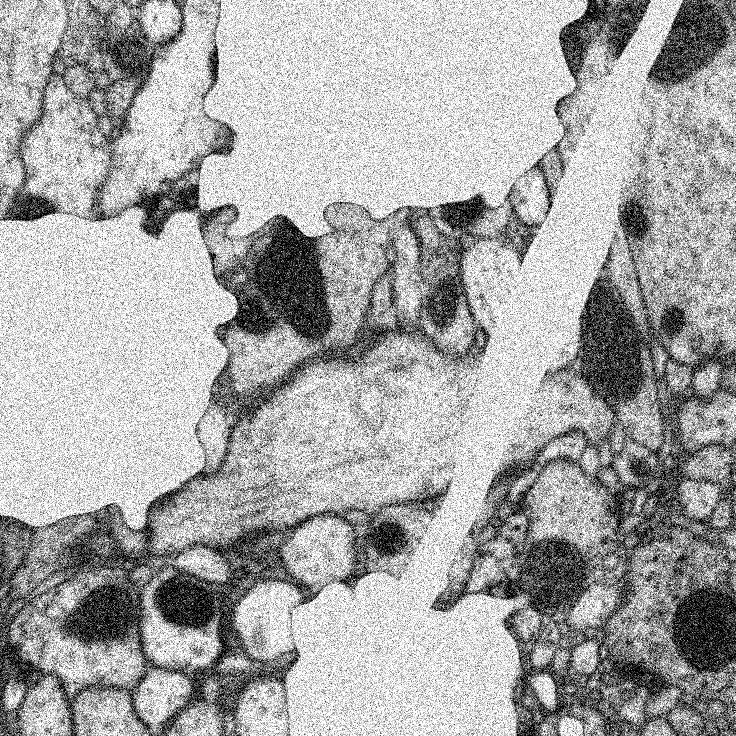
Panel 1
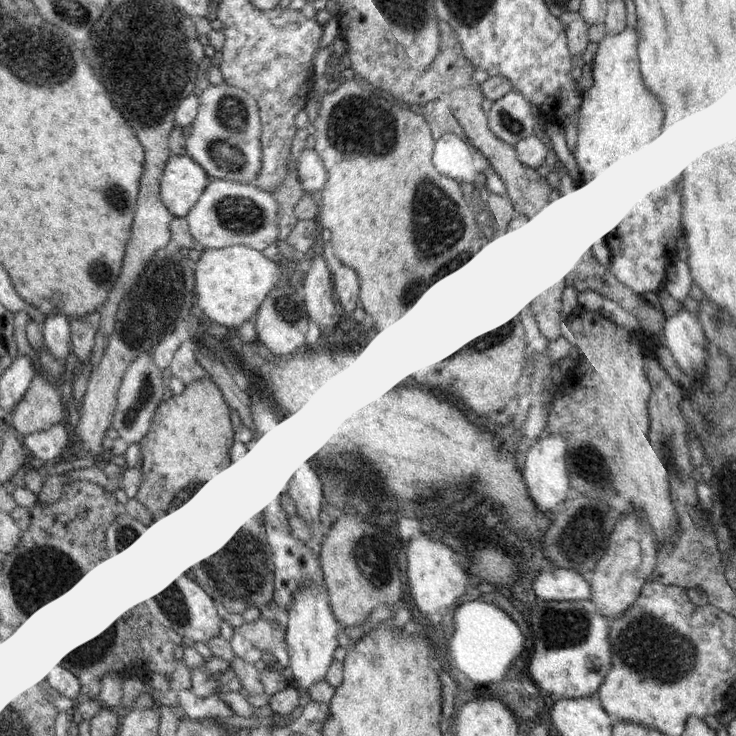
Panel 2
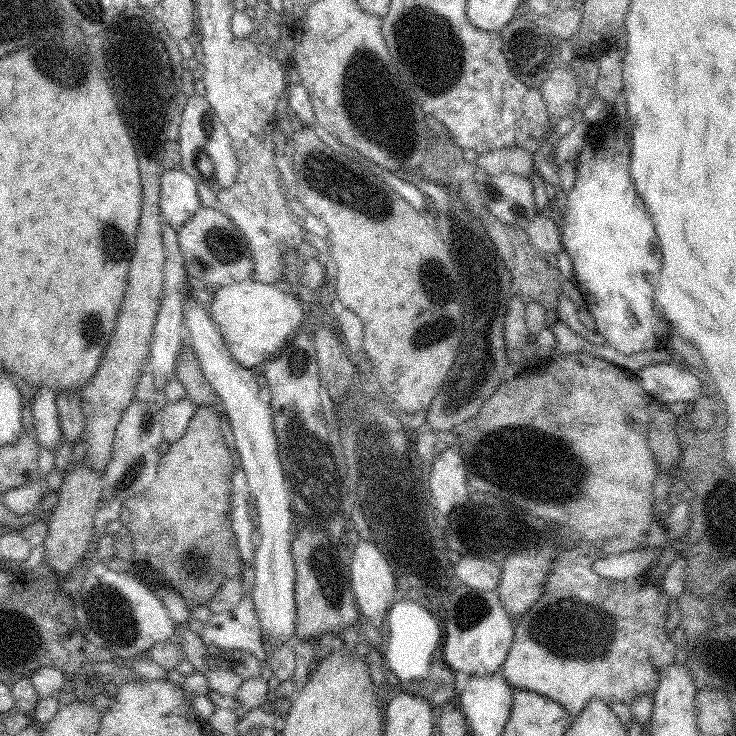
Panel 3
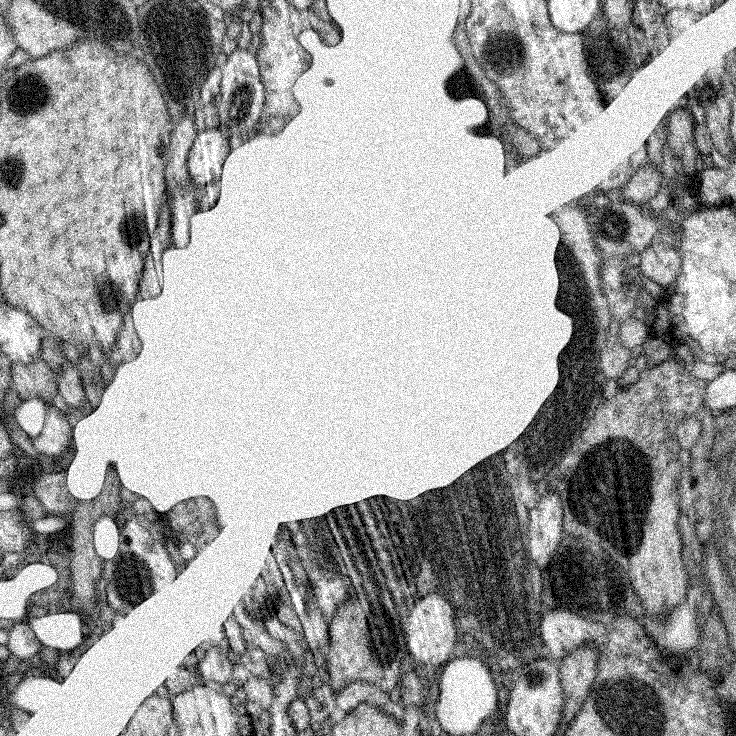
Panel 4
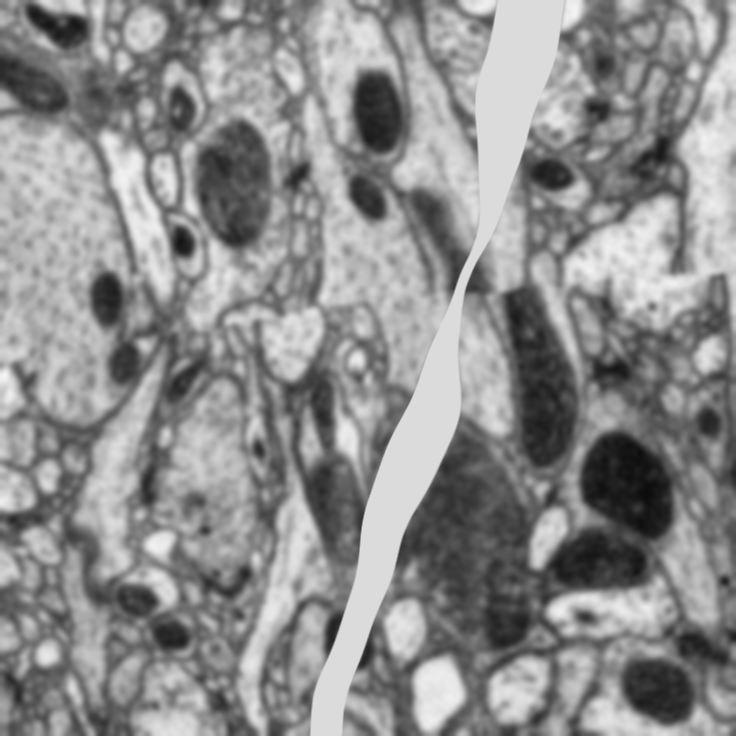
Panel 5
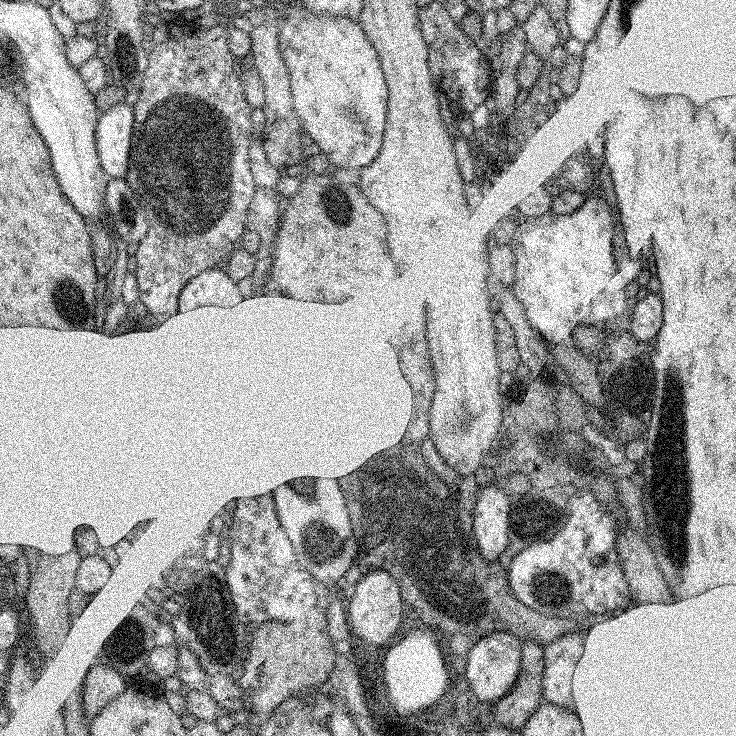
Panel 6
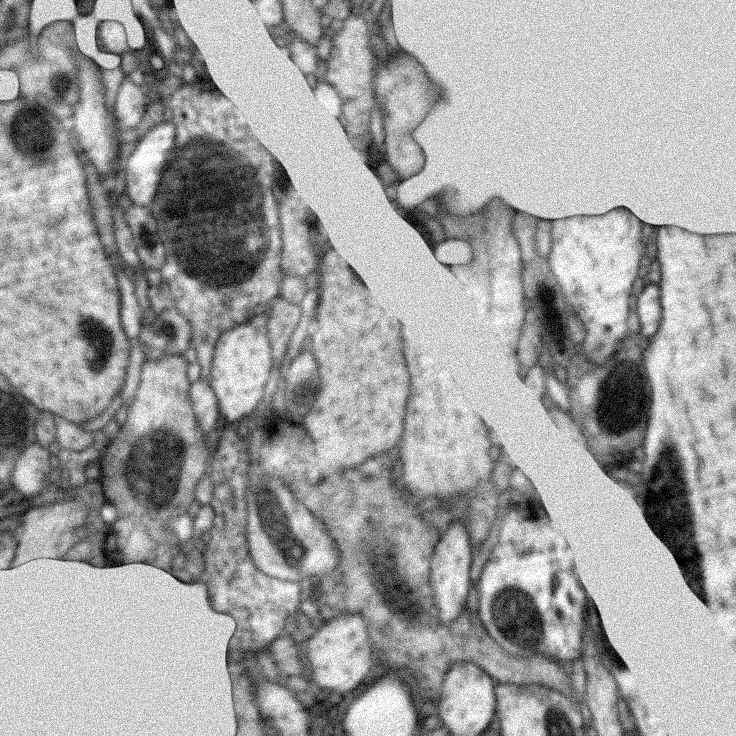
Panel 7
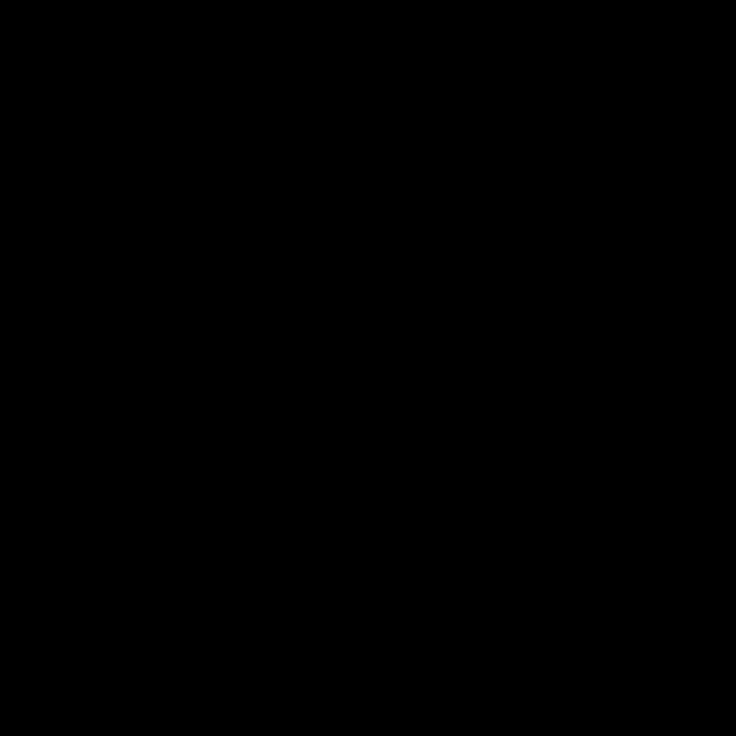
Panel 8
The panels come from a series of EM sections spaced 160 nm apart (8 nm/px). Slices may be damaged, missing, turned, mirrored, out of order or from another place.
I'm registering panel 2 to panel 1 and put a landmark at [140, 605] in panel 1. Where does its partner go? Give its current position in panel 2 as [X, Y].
[618, 626]

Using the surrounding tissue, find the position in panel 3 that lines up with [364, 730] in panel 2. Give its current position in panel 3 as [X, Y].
[323, 725]

